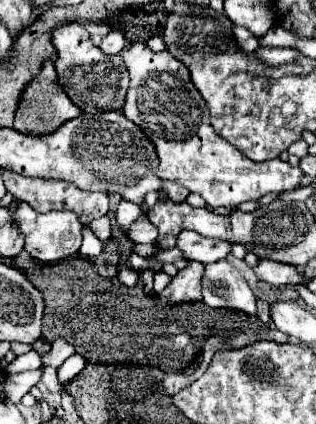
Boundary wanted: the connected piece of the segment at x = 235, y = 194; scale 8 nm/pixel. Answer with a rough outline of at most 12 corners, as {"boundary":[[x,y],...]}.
{"boundary":[[144,42],[120,50],[122,114],[154,142],[158,178],[212,208],[300,186],[212,130],[188,68]]}

